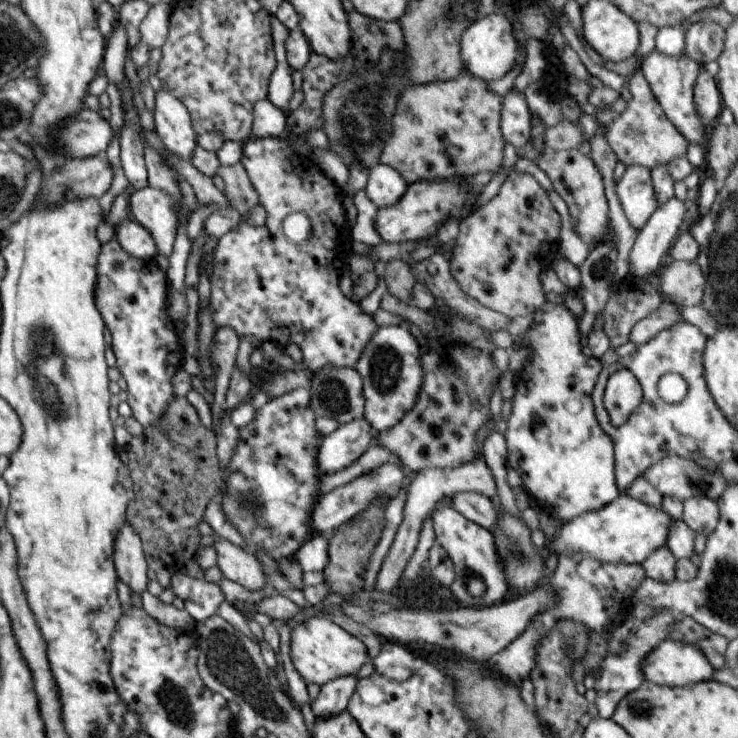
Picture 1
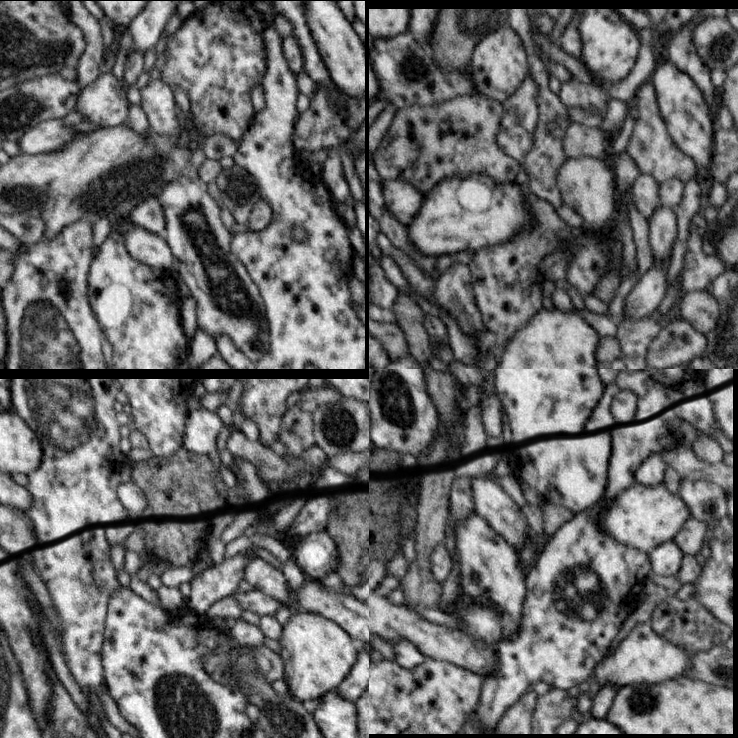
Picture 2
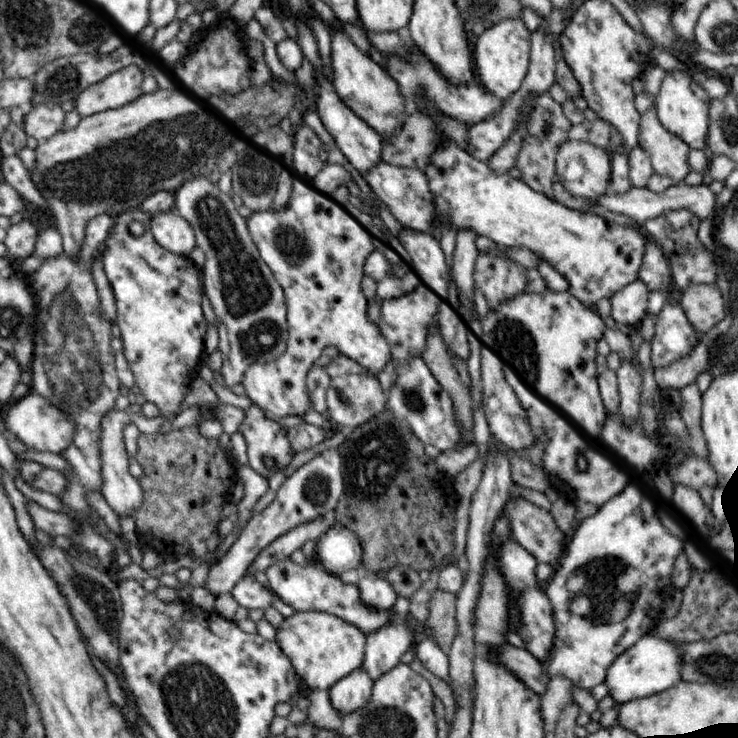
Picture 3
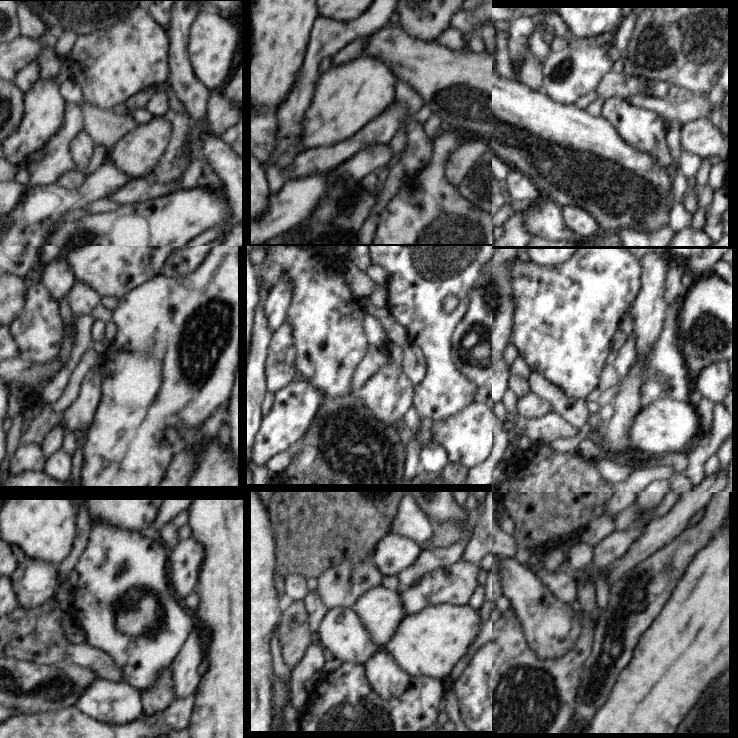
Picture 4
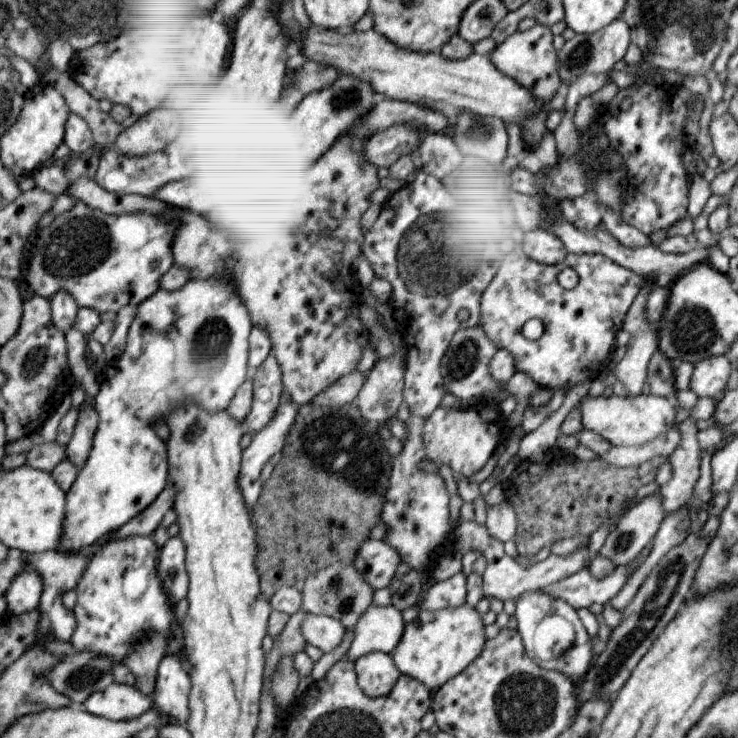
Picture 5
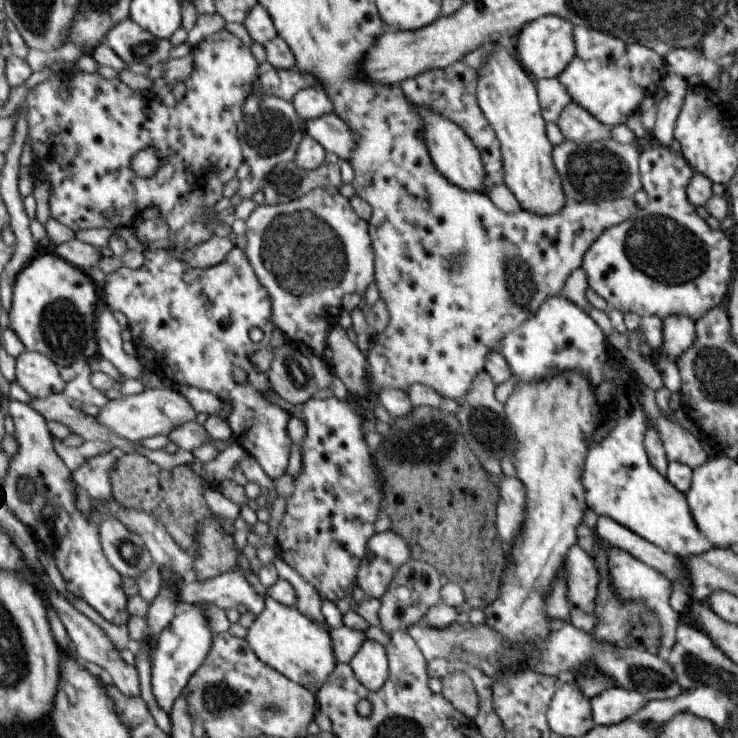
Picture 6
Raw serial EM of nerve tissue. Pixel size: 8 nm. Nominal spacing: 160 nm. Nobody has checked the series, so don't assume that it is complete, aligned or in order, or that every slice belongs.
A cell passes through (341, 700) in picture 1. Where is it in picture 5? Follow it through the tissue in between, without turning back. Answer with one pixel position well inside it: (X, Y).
(325, 633)

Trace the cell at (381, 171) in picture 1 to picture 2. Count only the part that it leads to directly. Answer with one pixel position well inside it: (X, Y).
(404, 201)

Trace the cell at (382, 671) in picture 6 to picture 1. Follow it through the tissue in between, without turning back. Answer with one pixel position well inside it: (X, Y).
(341, 737)

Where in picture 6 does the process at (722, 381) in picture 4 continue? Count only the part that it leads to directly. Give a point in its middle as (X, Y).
(39, 376)

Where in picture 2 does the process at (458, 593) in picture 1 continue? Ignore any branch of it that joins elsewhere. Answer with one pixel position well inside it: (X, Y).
(489, 566)

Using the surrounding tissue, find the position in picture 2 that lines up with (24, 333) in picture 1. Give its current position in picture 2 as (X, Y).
(20, 340)

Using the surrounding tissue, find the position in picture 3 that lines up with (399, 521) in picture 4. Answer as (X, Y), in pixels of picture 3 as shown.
(350, 520)

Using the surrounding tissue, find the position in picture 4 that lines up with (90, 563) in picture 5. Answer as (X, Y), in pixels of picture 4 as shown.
(86, 570)

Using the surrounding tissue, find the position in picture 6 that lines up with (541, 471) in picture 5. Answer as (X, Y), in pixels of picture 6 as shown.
(196, 471)

